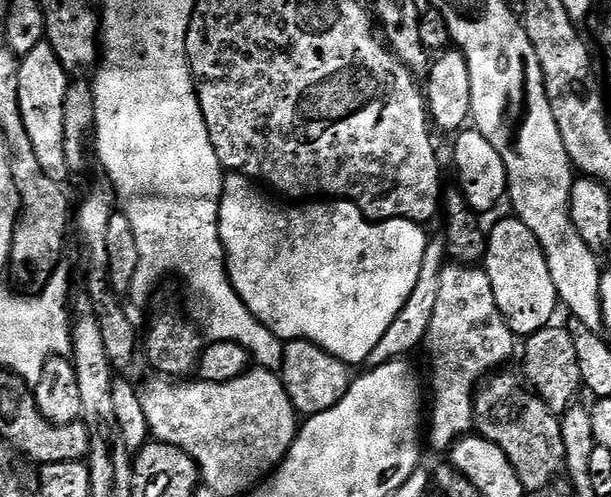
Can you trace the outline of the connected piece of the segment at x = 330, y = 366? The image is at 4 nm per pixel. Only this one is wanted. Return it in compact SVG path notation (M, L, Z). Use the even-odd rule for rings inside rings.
M293 339L284 344L284 360L278 369L278 374L284 381L284 388L294 405L297 416L307 417L326 413L342 401L352 384L353 376L348 375L349 364L343 363L329 351L311 343L309 339Z

